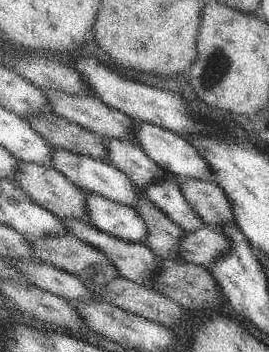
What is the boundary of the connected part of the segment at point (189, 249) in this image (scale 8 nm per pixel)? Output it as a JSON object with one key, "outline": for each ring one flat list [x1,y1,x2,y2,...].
{"outline":[[205,225,195,232,185,233,182,248,178,256,187,263,195,263,206,267,232,249,232,241,221,230]]}

